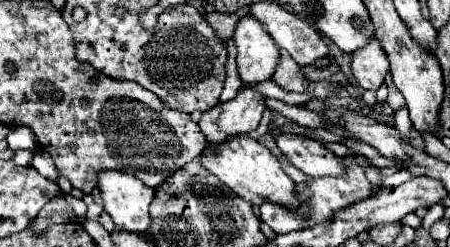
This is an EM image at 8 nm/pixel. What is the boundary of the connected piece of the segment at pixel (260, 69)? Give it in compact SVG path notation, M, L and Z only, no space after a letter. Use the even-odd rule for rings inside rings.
M245 17L237 23L233 35L237 47L237 71L245 85L271 79L279 61L279 47L255 17Z

